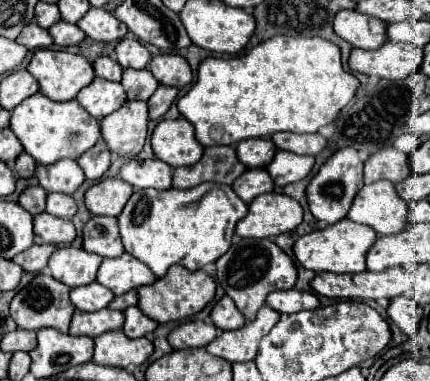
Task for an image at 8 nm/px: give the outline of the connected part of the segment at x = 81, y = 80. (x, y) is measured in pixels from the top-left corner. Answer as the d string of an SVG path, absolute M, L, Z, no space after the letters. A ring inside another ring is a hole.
M37 49L27 71L39 81L43 95L53 101L75 99L95 79L93 67L85 57L57 49Z

